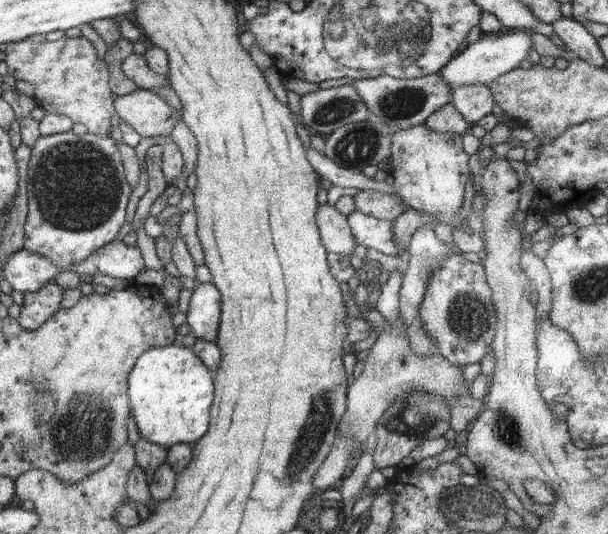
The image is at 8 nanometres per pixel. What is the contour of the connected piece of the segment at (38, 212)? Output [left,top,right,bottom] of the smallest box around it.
[24,130,132,268]

